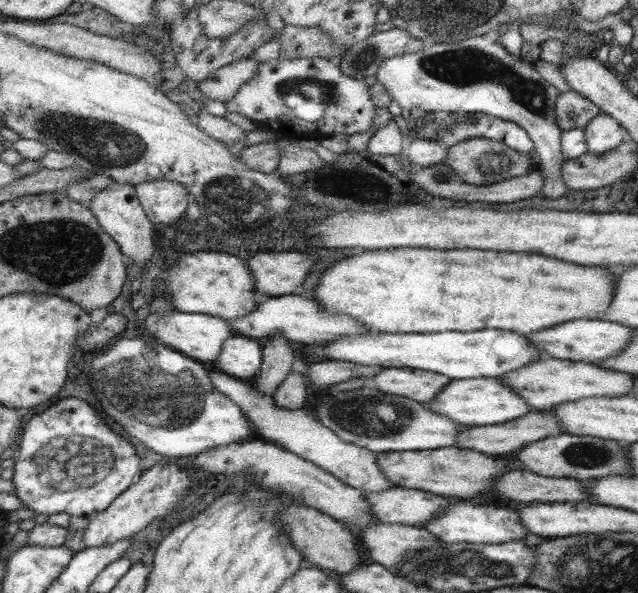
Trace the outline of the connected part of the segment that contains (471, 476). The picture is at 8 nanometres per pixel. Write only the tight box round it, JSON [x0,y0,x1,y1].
[376,446,506,500]

